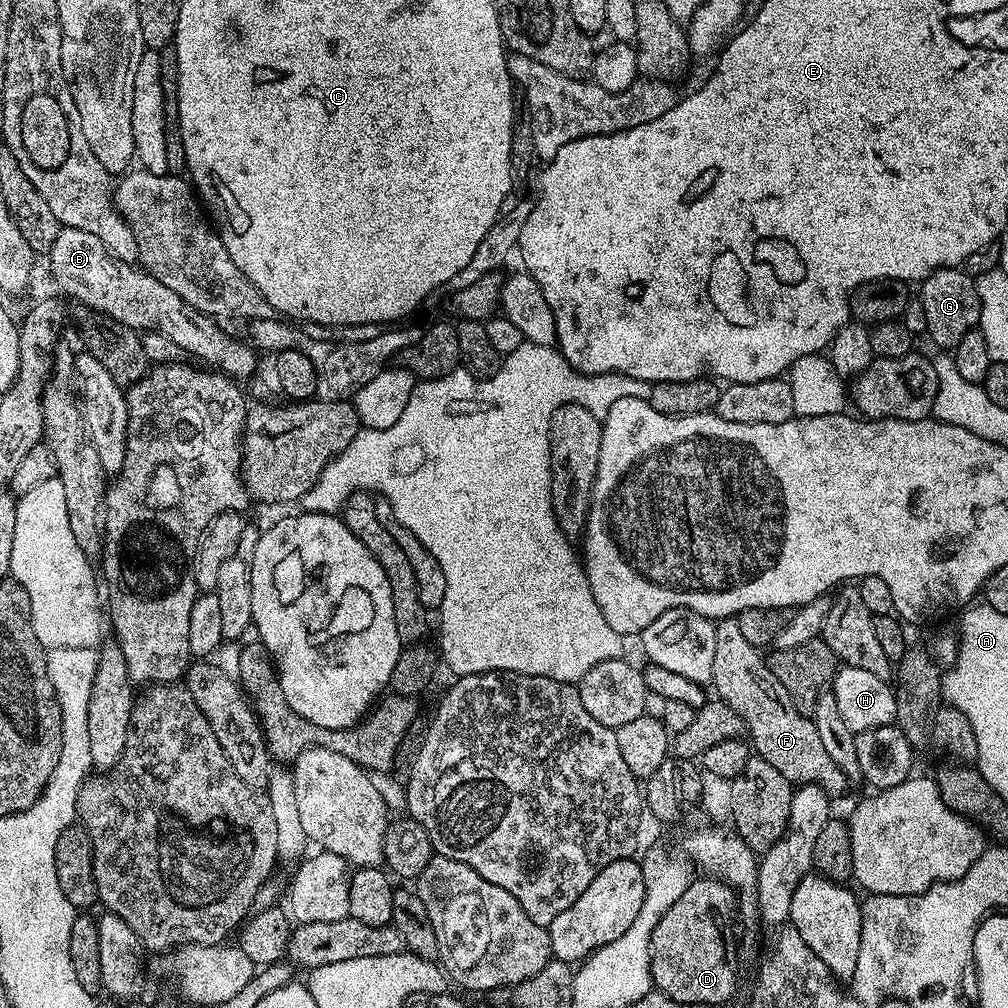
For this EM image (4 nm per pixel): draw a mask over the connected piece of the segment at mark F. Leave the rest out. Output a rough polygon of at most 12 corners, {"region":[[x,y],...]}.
{"region":[[735,618],[717,619],[711,687],[755,755],[794,786],[849,787],[812,717]]}

